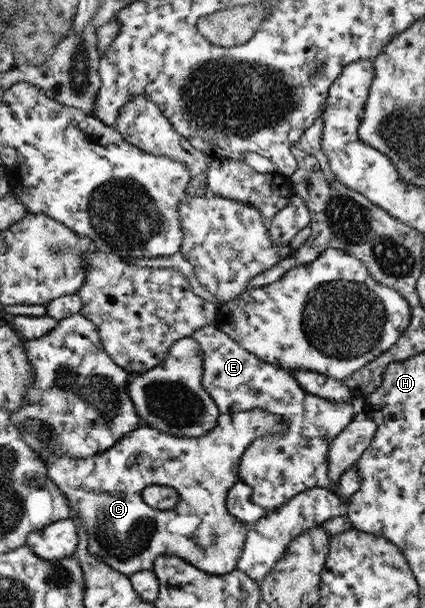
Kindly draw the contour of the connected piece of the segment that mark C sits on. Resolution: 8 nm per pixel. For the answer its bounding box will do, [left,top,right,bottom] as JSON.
[23,408,288,577]

